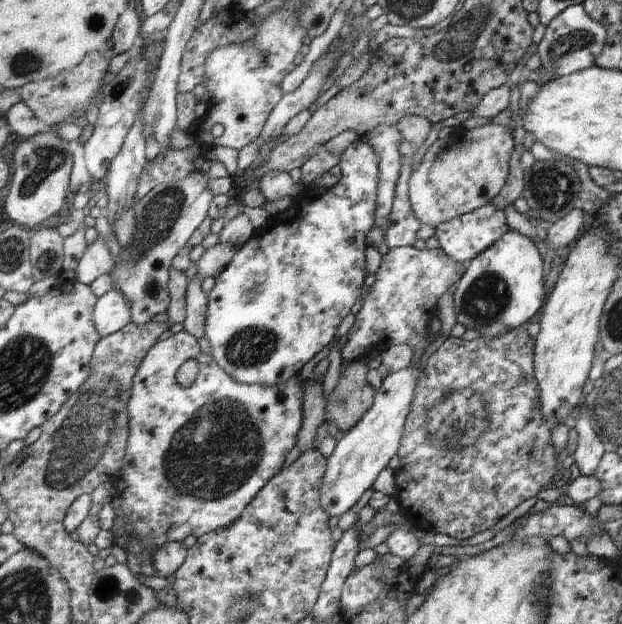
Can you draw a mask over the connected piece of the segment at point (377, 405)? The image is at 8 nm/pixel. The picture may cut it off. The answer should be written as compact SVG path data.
M415 363L415 365L409 365L407 369L401 369L401 371L387 375L383 379L381 387L373 395L371 409L367 413L363 413L359 423L339 439L333 455L329 457L329 469L327 469L325 485L321 489L323 509L331 517L333 515L339 517L339 515L347 513L353 507L353 503L367 489L373 489L373 483L377 481L379 473L387 467L389 459L393 455L397 455L397 451L401 447L403 425L405 425L407 413L409 413L411 403L413 403L417 379L421 375L419 365L421 363Z

